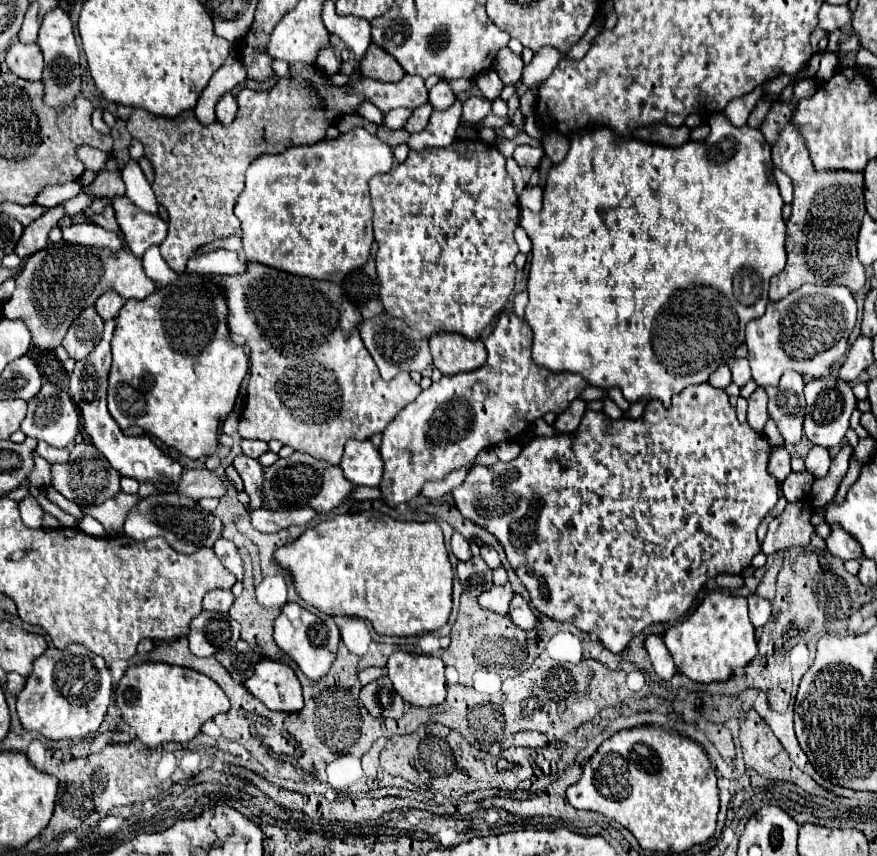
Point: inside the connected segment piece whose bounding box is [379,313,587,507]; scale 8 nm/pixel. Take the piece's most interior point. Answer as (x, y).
(444, 428)

